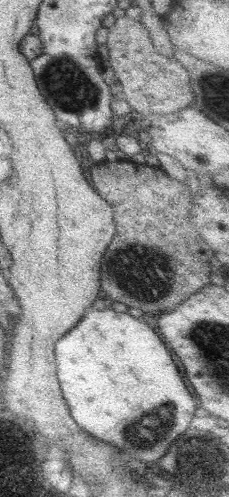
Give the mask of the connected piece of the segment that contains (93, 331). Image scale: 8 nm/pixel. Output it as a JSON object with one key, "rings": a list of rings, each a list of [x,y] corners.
{"rings":[[[88,308],[84,316],[55,342],[56,376],[70,416],[94,438],[114,444],[120,450],[126,448],[144,462],[156,462],[164,456],[170,443],[189,427],[197,407],[172,356],[159,333],[142,320],[118,314],[116,310]]]}

